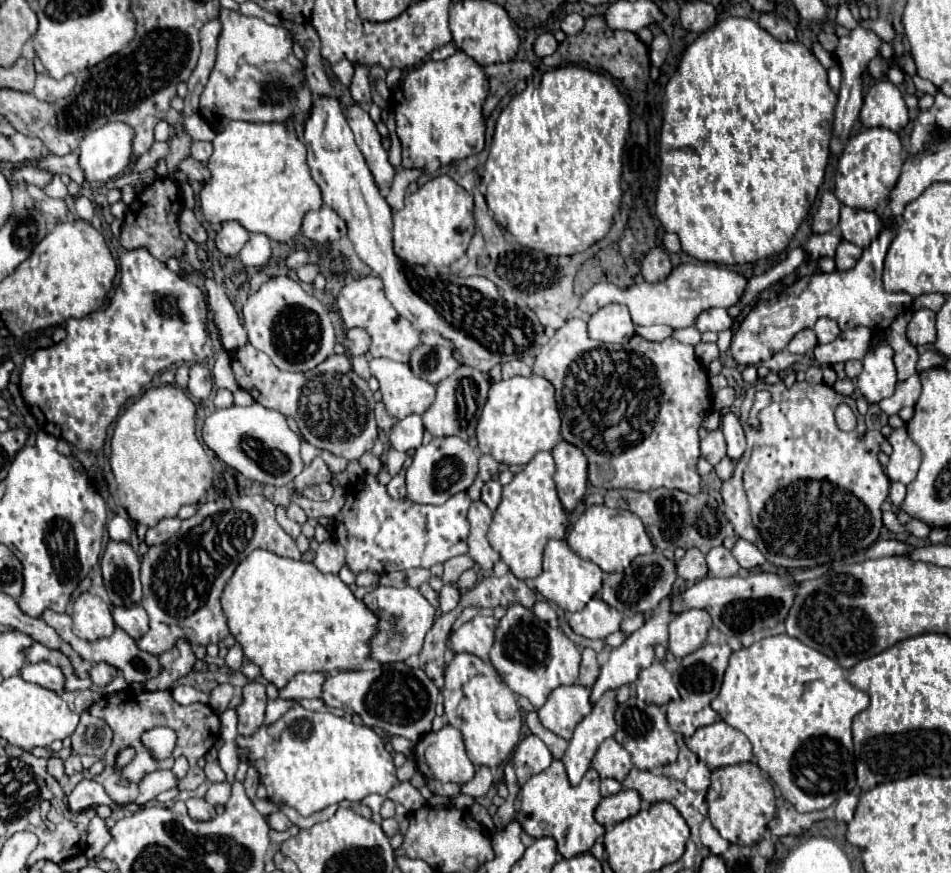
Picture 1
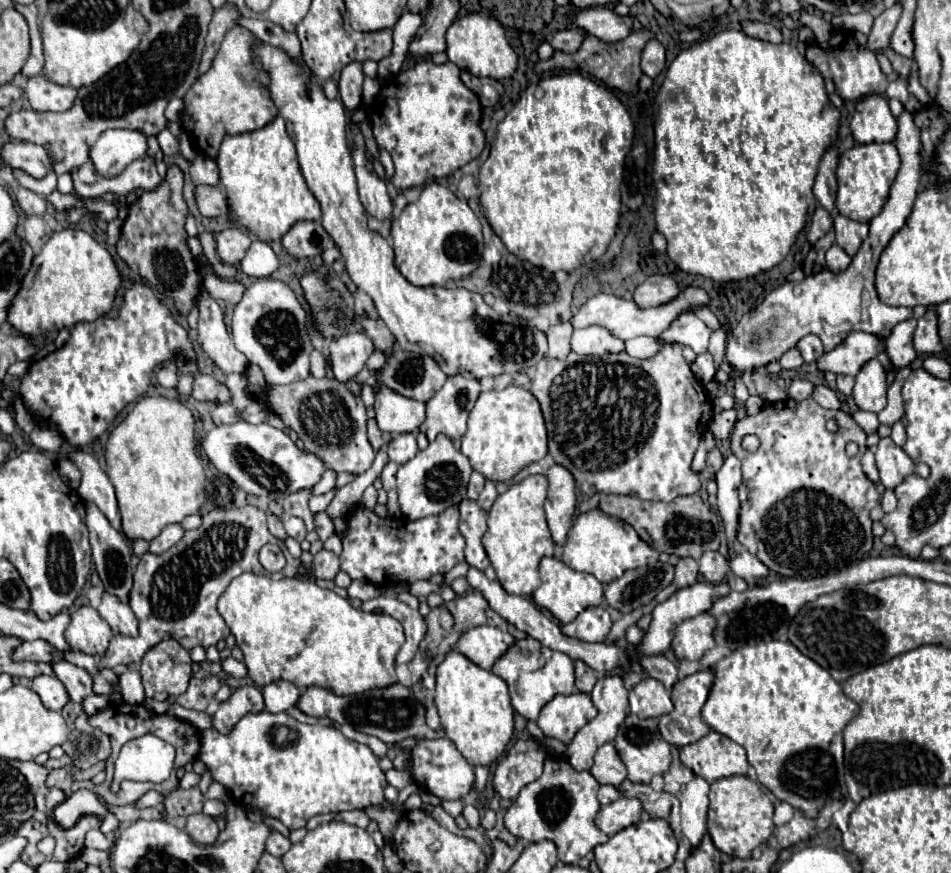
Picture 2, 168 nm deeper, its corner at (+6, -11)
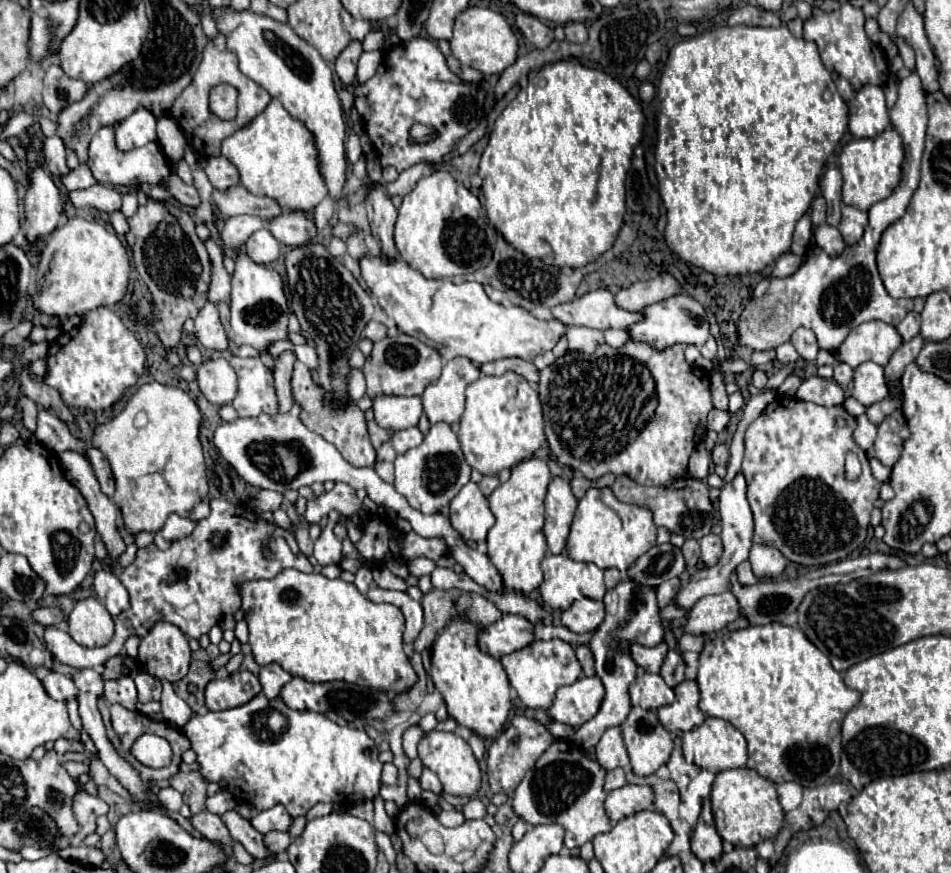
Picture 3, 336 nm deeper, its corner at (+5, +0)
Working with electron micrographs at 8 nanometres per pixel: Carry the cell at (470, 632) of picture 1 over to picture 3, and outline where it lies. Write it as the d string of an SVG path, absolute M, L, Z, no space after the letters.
M503 615L497 623L479 635L479 645L495 659L515 653L535 641L535 625L521 615Z

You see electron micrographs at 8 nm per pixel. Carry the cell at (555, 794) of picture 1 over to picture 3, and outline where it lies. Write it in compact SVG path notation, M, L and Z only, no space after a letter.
M557 739L535 763L533 769L529 769L523 777L523 781L519 783L519 787L513 793L513 811L525 819L531 825L539 825L539 823L559 823L565 829L565 847L573 849L573 847L581 847L587 841L591 841L595 835L599 833L607 833L611 831L611 821L605 813L605 797L607 791L603 789L603 779L605 779L605 769L589 759L581 747L577 747L571 741L563 741Z

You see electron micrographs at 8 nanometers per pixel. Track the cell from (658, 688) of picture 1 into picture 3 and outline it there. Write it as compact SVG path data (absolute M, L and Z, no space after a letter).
M645 673L636 677L629 688L631 704L643 709L659 709L673 701L673 689L665 685L661 675Z

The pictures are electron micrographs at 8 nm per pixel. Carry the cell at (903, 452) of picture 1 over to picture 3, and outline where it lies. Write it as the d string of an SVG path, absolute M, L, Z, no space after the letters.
M895 415L885 417L885 421L879 425L879 433L875 439L875 457L887 465L893 467L903 451L903 441L899 437L899 419Z

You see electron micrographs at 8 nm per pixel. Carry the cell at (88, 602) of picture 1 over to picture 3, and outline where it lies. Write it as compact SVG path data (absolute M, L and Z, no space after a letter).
M95 597L77 601L67 617L67 623L67 633L83 647L101 647L113 637L113 617Z

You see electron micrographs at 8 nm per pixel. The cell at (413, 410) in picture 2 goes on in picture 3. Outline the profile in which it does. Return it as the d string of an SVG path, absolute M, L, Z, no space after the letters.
M381 395L373 401L373 413L379 427L401 431L417 425L423 413L423 405L421 405L421 397Z

